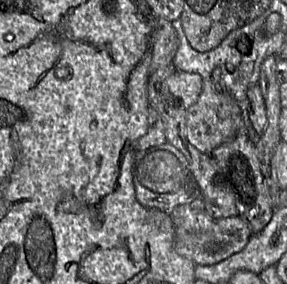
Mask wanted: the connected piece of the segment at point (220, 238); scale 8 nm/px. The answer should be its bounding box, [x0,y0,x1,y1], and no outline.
[174,216,251,265]

